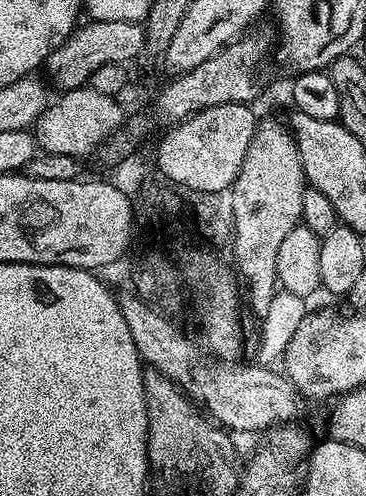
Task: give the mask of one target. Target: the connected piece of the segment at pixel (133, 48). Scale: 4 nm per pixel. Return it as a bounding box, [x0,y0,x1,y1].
[43,20,145,92]

